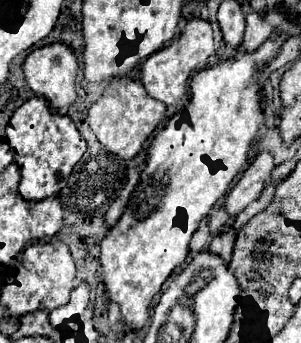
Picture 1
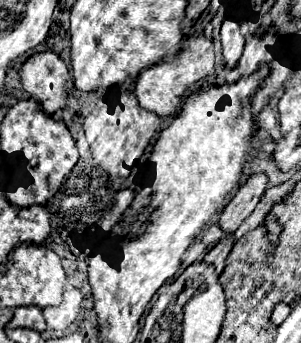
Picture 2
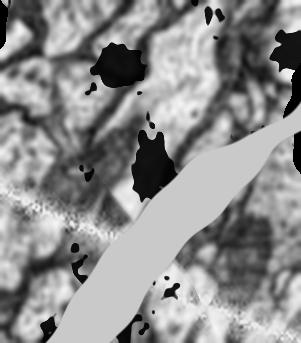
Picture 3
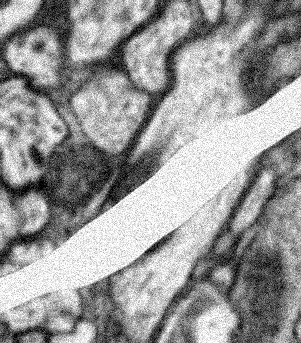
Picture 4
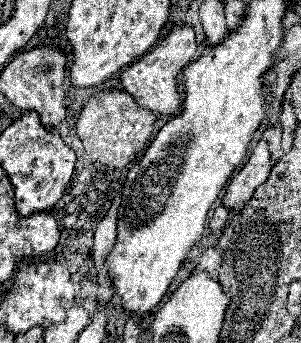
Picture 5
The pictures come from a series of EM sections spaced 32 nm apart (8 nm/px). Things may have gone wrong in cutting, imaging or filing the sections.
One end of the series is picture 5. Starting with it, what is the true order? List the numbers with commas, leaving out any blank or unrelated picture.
5, 3, 4, 1, 2

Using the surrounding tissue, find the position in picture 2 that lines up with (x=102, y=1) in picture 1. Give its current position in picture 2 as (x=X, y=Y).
(x=88, y=10)

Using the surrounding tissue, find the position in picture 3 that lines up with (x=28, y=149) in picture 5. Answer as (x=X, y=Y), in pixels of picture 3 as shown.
(x=12, y=140)

